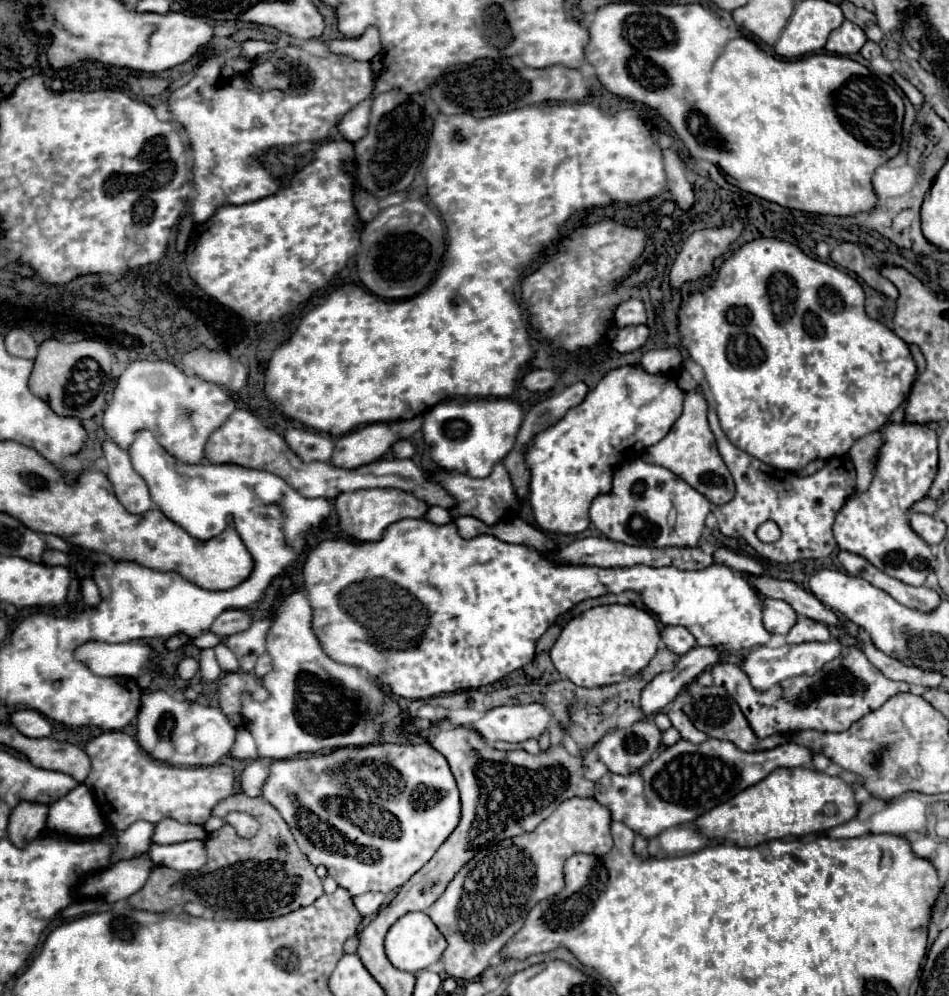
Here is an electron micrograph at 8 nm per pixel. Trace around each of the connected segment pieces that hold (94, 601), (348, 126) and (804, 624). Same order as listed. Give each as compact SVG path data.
M83 579L81 581L81 595L85 599L85 607L97 607L103 597L101 597L101 591L99 587L93 583L93 579Z
M373 95L365 101L361 101L355 109L351 109L349 113L343 115L343 119L339 121L339 133L355 143L359 139L363 139L367 135L367 125L369 125L369 107L371 107L371 101L373 101Z
M801 617L793 629L787 633L787 643L805 643L805 641L829 641L831 635L829 635L829 629L825 623L819 623L815 619L807 619L807 617Z

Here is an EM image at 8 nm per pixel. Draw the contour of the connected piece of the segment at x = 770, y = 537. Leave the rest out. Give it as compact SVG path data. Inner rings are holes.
M766 521L757 529L756 535L761 541L765 543L773 543L779 539L779 527L773 523L773 521Z

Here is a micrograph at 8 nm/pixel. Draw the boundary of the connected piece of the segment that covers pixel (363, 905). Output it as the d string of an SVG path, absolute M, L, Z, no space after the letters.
M365 893L365 895L355 897L355 907L365 917L373 915L375 911L379 911L379 893Z

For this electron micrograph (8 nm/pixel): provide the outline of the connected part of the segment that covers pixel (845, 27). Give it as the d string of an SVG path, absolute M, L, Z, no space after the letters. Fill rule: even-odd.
M843 21L843 25L829 35L825 51L837 53L837 55L853 55L853 53L859 53L865 41L867 41L865 33L855 23Z

